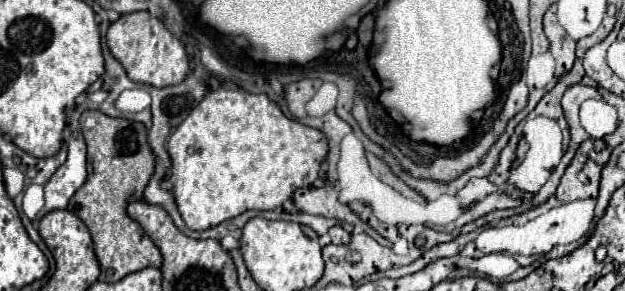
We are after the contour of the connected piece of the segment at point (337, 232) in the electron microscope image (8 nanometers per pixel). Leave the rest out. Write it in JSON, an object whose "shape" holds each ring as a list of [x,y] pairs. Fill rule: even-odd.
{"shape":[[[333,226],[329,230],[329,236],[331,236],[331,242],[333,244],[347,244],[351,240],[351,234],[347,230],[343,230],[341,226]]]}

